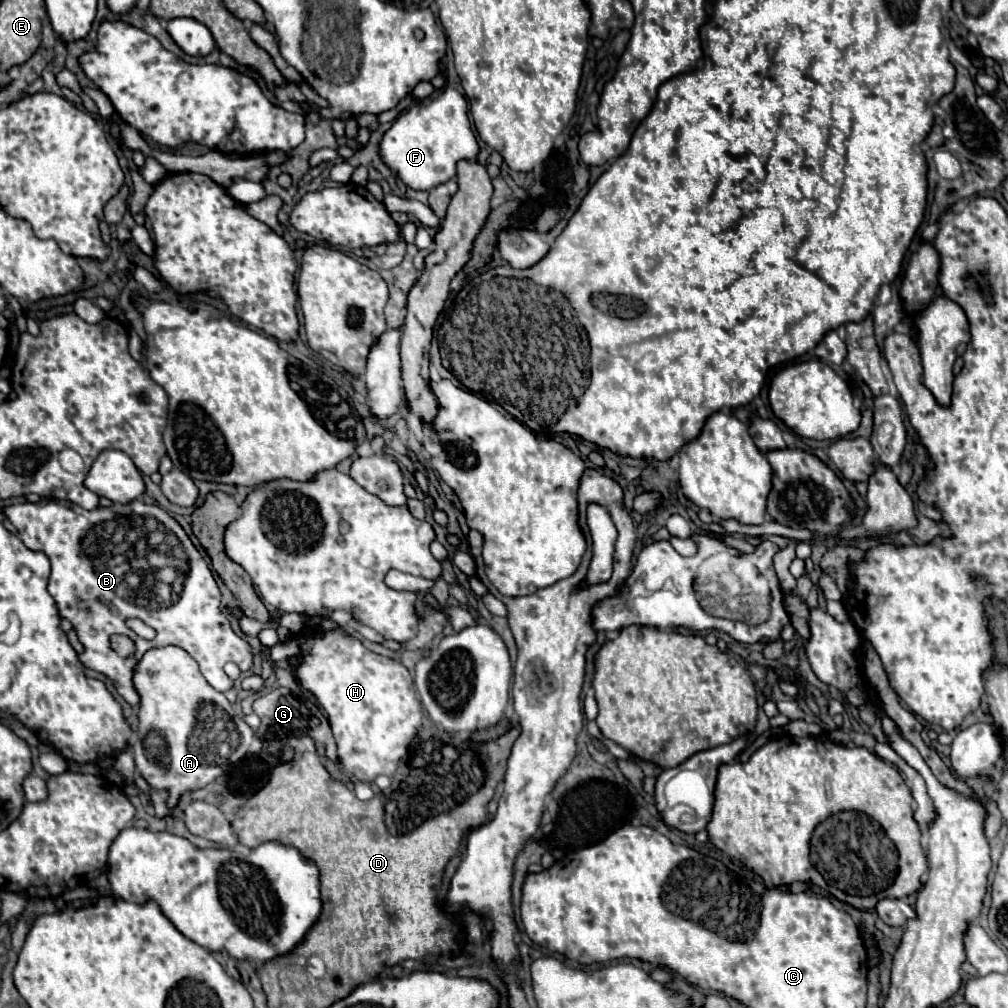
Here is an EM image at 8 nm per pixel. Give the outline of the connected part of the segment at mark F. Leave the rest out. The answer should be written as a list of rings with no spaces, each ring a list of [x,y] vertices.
[[[444,88],[436,96],[430,96],[428,100],[414,106],[414,110],[410,108],[404,114],[400,114],[380,140],[380,160],[392,172],[396,172],[396,176],[412,190],[432,190],[434,186],[454,178],[456,176],[456,162],[462,158],[476,160],[478,150],[480,148],[478,148],[476,136],[474,136],[470,120],[468,120],[468,104],[466,104],[464,96],[454,88]]]

